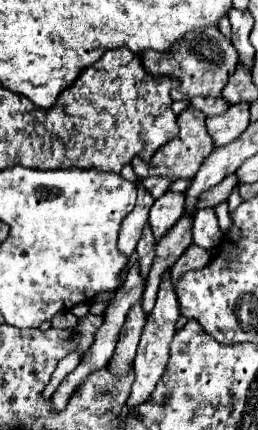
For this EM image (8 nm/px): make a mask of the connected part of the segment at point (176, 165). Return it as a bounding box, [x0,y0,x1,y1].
[132,106,214,178]

